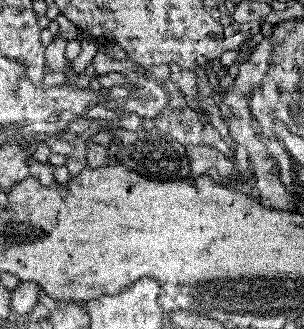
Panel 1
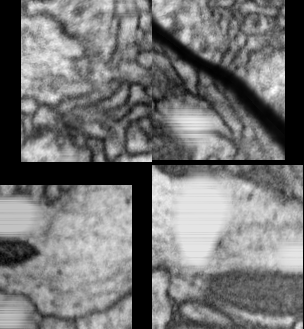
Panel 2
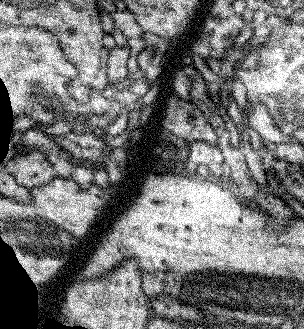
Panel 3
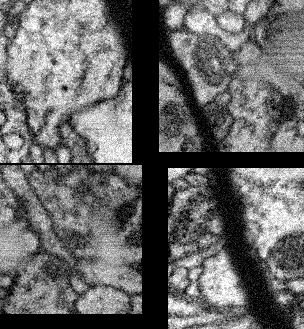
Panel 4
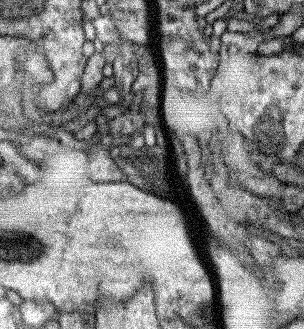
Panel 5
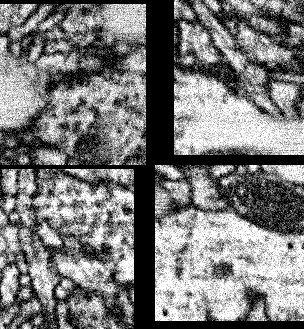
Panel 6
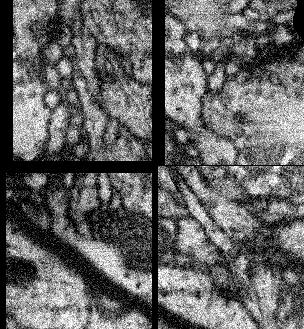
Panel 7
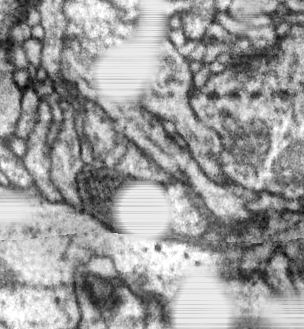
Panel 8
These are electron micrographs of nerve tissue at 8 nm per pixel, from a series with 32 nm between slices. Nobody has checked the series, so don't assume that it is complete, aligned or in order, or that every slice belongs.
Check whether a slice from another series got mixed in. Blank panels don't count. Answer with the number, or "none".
4

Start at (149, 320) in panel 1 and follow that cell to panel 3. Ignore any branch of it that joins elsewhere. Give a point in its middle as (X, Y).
(115, 313)

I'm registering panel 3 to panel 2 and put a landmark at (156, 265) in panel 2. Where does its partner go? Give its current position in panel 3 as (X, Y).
(127, 260)

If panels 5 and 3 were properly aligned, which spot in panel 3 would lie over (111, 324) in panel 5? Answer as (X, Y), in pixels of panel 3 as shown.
(86, 295)

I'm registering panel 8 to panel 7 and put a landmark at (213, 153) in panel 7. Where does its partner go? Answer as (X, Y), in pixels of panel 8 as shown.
(202, 145)

